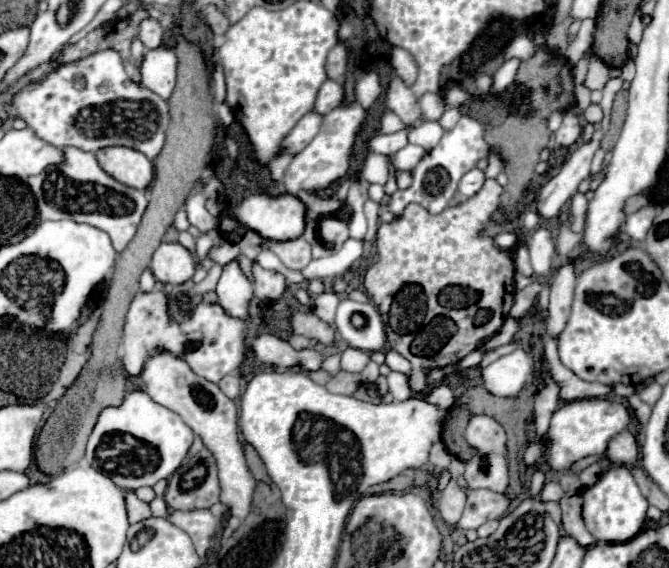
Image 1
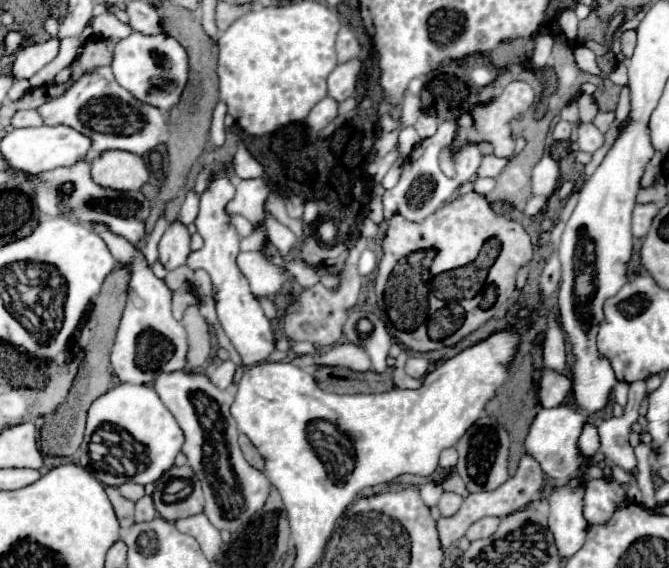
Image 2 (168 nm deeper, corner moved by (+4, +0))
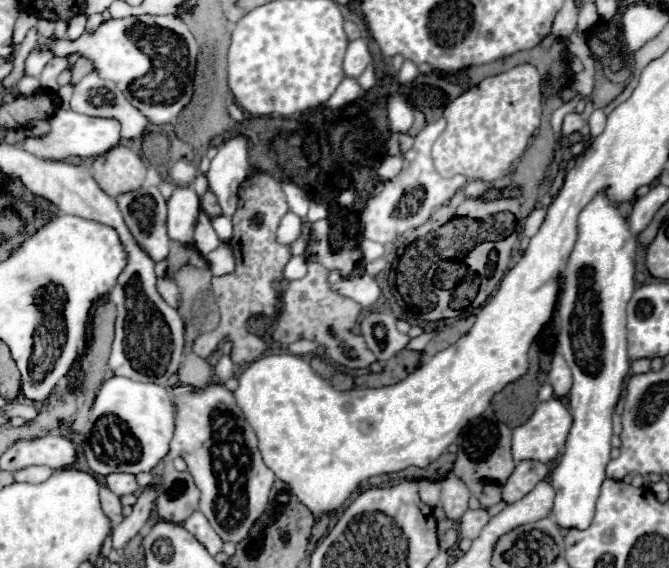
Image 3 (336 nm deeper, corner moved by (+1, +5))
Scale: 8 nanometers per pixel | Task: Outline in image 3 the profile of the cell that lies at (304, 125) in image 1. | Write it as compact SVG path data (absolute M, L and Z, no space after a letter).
M345 78L345 80L337 86L337 90L331 94L331 98L325 102L325 106L337 110L337 108L343 108L343 106L351 104L351 102L357 100L359 96L361 96L361 88L359 88L357 80Z

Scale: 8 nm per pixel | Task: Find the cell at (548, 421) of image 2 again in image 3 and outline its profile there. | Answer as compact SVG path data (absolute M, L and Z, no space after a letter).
M551 398L547 402L541 402L533 416L517 426L513 430L513 458L515 460L539 460L539 462L553 462L565 448L567 432L571 430L571 412L569 408L559 400Z

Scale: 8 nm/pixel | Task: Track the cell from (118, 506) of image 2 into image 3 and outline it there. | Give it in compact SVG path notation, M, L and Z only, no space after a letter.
M101 486L101 506L105 510L105 514L111 518L113 524L119 524L123 522L123 504L121 504L121 498L115 496L107 486Z

